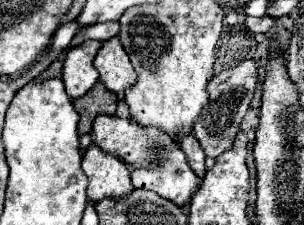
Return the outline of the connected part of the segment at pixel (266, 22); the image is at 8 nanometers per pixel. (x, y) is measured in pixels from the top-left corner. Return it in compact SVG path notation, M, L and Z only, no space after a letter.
M264 16L264 18L246 18L246 26L250 32L268 32L274 26L276 18Z

